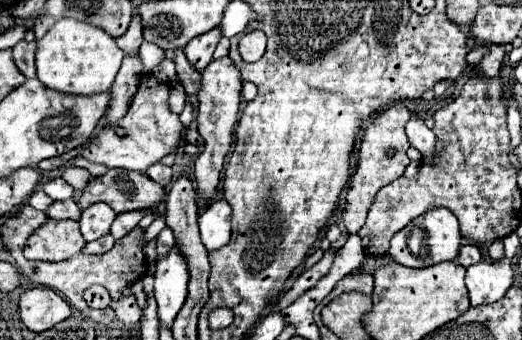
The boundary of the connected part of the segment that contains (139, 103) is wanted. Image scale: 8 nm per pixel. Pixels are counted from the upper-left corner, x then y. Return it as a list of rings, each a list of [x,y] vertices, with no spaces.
[[[146,74],[140,80],[138,92],[126,112],[126,116],[120,120],[120,126],[126,130],[124,136],[118,136],[110,128],[102,128],[90,142],[90,148],[84,148],[80,154],[106,164],[108,168],[124,168],[124,170],[138,170],[146,172],[148,166],[154,162],[160,162],[168,154],[176,154],[180,148],[180,130],[182,122],[180,116],[170,110],[168,104],[170,88],[166,82],[160,82],[154,74]]]

